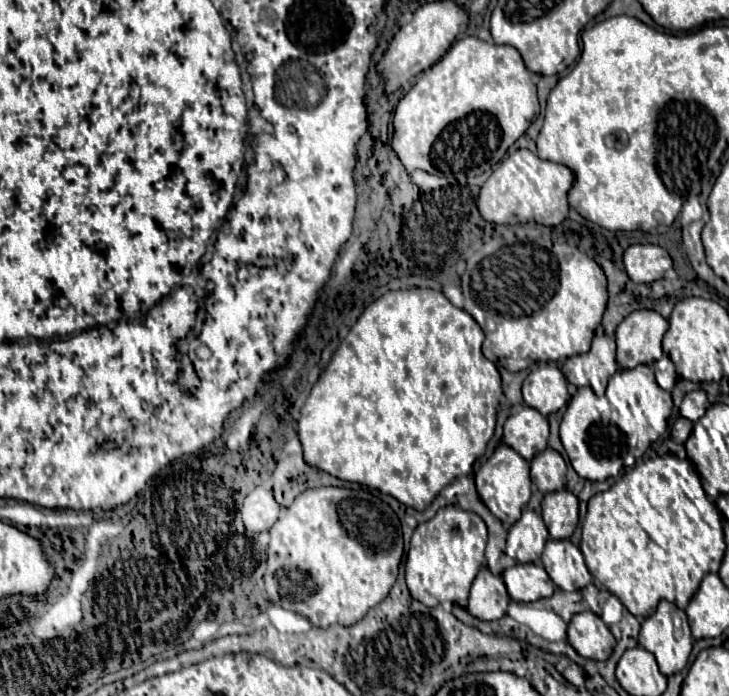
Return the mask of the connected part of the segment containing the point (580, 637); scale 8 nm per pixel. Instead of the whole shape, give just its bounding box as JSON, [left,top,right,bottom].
[567,611,615,661]

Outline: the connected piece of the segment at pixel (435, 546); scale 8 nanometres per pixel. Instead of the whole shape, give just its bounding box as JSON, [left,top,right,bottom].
[405,505,487,607]

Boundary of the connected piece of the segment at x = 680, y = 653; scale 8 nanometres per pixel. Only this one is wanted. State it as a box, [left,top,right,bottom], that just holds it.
[639,601,693,675]

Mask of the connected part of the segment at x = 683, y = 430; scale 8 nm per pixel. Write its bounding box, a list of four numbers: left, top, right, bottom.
[671,417,693,443]

